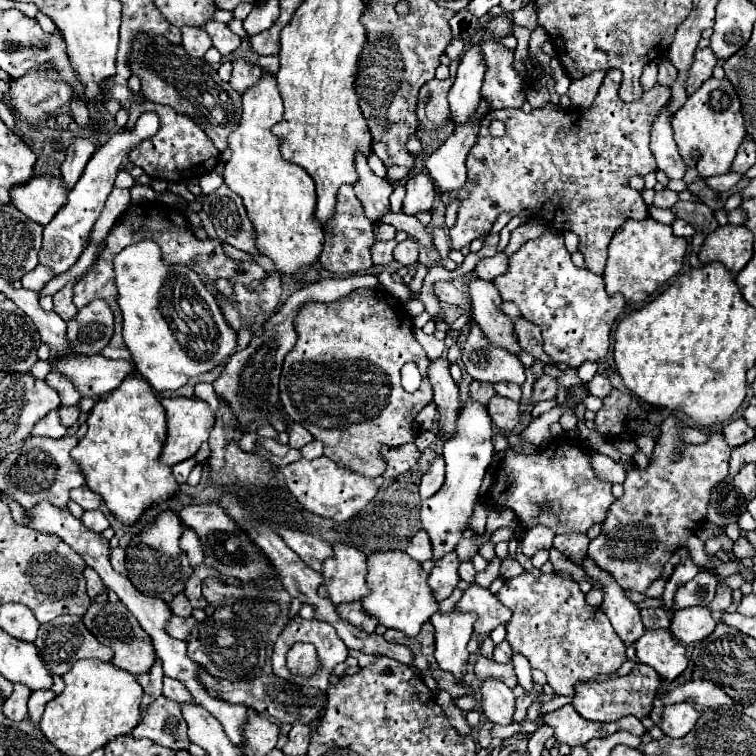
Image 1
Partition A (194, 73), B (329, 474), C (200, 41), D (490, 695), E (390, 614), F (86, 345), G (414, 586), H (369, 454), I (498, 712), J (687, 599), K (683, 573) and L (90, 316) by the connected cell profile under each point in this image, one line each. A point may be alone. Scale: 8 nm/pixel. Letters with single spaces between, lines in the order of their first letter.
A
B
C
D I
E G
F L
H
J
K

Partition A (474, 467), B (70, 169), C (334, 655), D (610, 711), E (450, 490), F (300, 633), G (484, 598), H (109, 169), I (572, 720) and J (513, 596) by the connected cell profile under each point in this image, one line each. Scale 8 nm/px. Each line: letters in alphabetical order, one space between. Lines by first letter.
A E
B
C F
D
G
H
I
J

